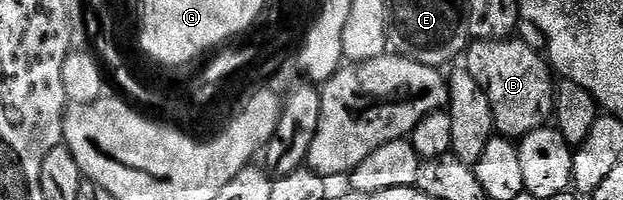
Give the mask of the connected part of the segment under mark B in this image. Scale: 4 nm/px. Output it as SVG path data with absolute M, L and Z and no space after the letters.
M520 39L504 41L473 41L463 54L464 68L469 70L483 87L487 99L491 103L494 130L502 137L520 139L531 131L546 128L553 117L553 98L555 96L554 70L548 60L538 50L527 47Z

